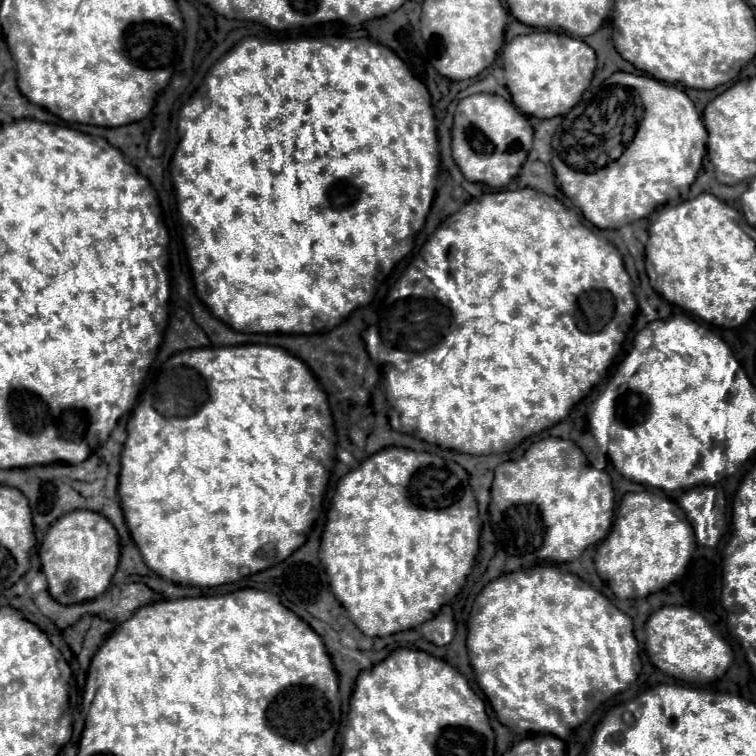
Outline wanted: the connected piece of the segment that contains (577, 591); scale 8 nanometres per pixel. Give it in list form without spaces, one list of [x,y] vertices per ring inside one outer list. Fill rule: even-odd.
[[[549,564],[533,566],[519,570],[519,572],[511,572],[511,574],[503,574],[497,580],[489,582],[479,592],[469,616],[467,650],[473,672],[477,674],[477,682],[481,686],[481,690],[485,692],[485,696],[489,698],[489,702],[491,702],[491,706],[493,706],[493,710],[501,724],[511,728],[515,734],[531,734],[531,732],[553,734],[553,736],[559,736],[561,740],[565,740],[577,726],[581,726],[599,704],[635,682],[642,667],[639,657],[640,647],[634,636],[631,618],[627,614],[623,614],[621,610],[617,610],[611,604],[609,598],[605,598],[601,592],[597,592],[591,584],[587,584],[579,576],[562,572],[556,566]]]

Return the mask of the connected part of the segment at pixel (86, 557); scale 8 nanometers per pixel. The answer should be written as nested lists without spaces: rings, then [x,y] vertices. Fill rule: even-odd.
[[[75,510],[61,516],[45,534],[39,550],[41,566],[49,582],[49,594],[59,604],[93,600],[111,585],[119,562],[119,536],[113,524],[99,512]]]

